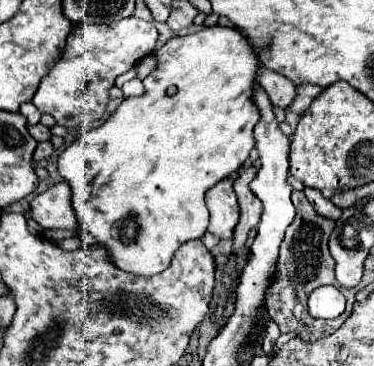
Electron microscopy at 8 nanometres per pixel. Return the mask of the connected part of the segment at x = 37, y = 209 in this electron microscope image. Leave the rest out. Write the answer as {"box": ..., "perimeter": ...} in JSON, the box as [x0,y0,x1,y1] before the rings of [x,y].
{"box":[31,182,79,232],"perimeter":[[[67,182],[49,186],[43,194],[37,194],[31,202],[31,218],[39,222],[45,230],[63,228],[79,232],[79,220],[71,206],[71,190]]]}

